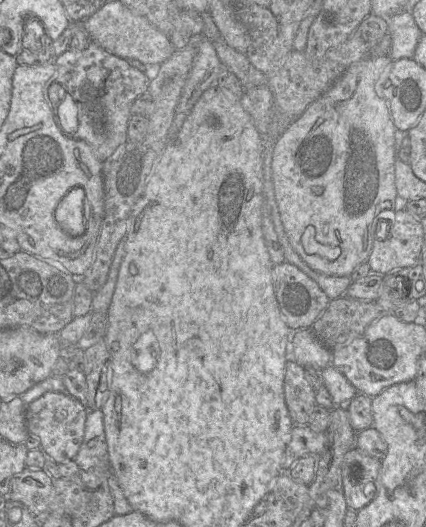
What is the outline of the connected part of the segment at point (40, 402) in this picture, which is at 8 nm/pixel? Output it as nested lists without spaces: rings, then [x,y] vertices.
[[[46,392],[26,406],[25,419],[28,431],[36,435],[41,447],[57,463],[74,460],[83,442],[88,409],[68,393]]]

